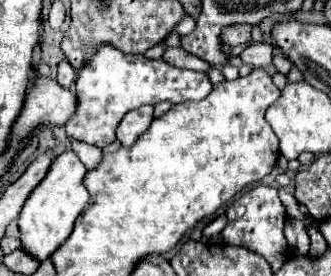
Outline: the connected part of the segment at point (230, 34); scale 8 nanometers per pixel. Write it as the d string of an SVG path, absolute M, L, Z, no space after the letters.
M245 23L229 25L221 33L221 41L227 43L227 45L241 45L241 43L247 43L249 39L251 39L251 27L245 25Z

